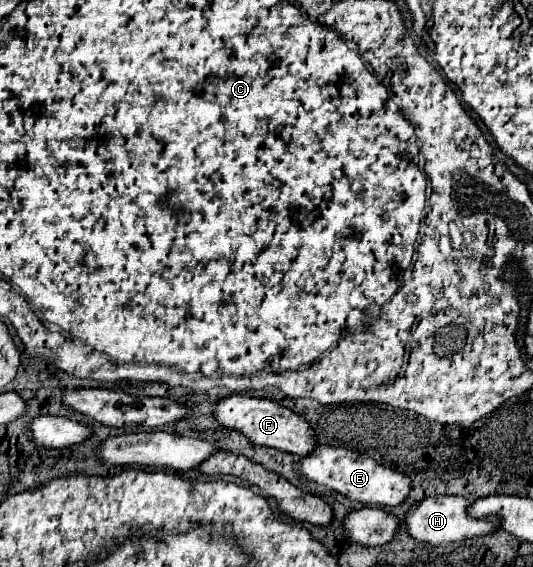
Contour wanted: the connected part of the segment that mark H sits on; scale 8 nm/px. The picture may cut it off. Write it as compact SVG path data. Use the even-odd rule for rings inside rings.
M437 496L437 498L423 498L421 502L411 504L405 516L405 526L409 536L415 538L417 542L443 546L451 542L461 542L465 538L491 534L497 528L497 518L485 520L467 518L467 500L463 496Z

